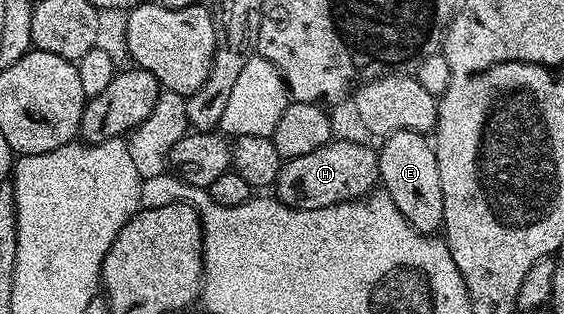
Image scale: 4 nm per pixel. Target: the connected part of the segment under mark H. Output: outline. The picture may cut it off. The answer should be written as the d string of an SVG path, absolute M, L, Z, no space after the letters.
M331 141L320 149L312 149L312 153L304 153L304 157L285 160L272 184L272 195L285 207L311 211L361 199L371 194L378 182L378 151L375 148L362 143Z

